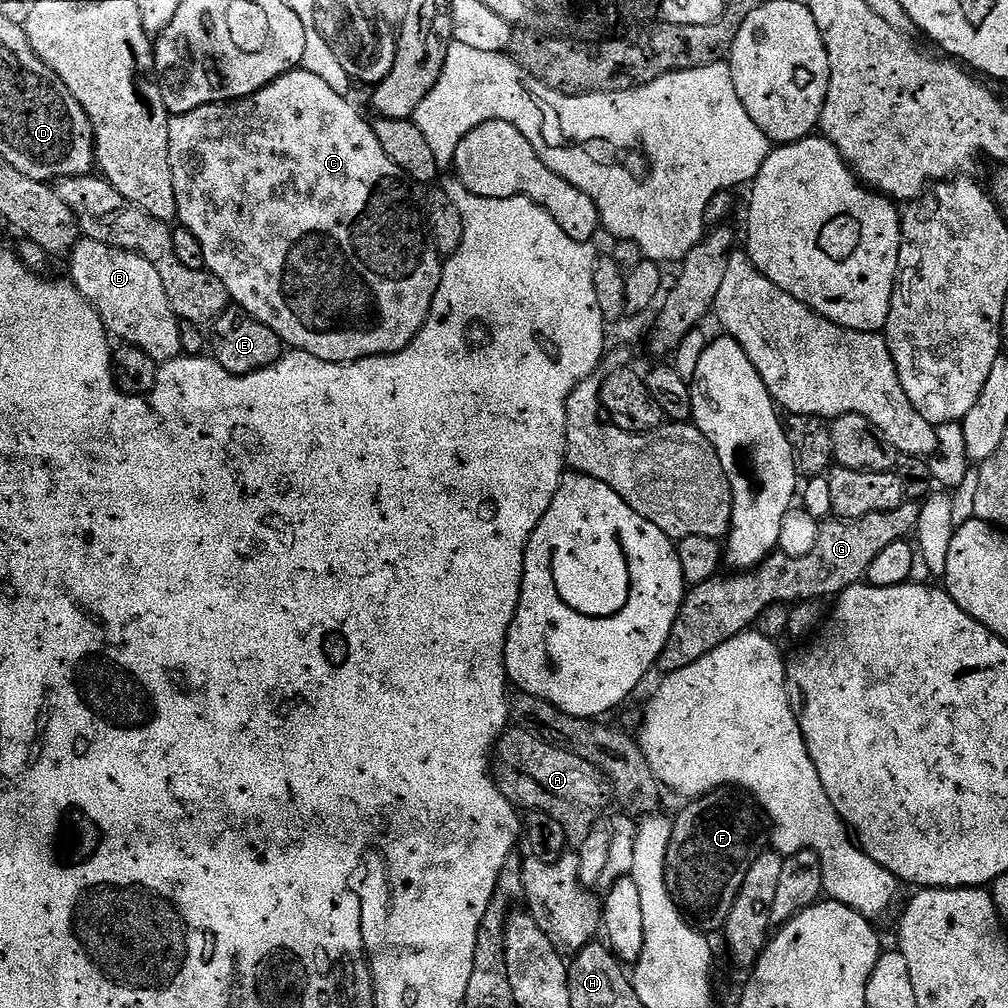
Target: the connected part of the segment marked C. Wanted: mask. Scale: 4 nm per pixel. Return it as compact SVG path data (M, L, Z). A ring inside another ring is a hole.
M297 70L295 72L287 72L285 76L280 76L276 79L273 84L268 84L262 90L258 90L249 96L244 96L240 100L229 100L223 104L198 106L198 110L190 110L181 116L172 116L169 122L169 164L173 170L174 196L177 199L178 220L186 230L190 230L190 234L194 234L194 238L198 238L198 242L202 242L205 269L213 272L222 282L222 286L226 286L229 301L235 307L240 308L246 314L250 314L258 322L270 326L270 330L274 330L274 334L278 334L278 338L283 340L289 349L299 350L306 354L314 354L314 358L322 358L322 362L334 362L335 364L349 364L362 358L388 356L391 352L401 352L415 338L418 330L422 330L422 326L428 320L428 315L432 313L434 294L438 294L438 286L444 273L442 257L437 254L436 247L433 246L428 235L426 221L421 209L417 205L415 208L411 204L412 192L408 189L410 187L409 181L400 168L394 166L394 162L390 162L390 158L386 158L386 150L382 150L382 145L379 144L371 123L367 119L364 121L363 114L350 101L351 99L348 96L343 96L334 90L330 90L330 86L326 86L326 82L322 82L322 78L318 78L316 75L303 70Z

